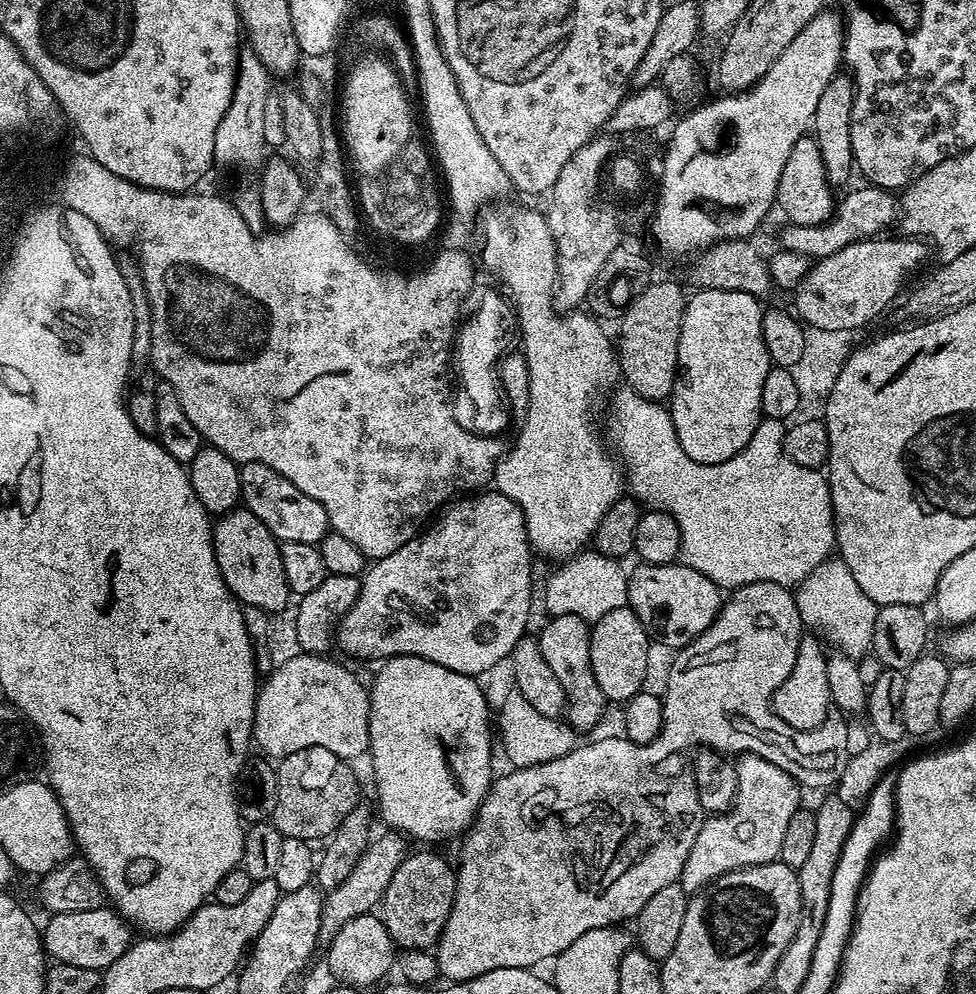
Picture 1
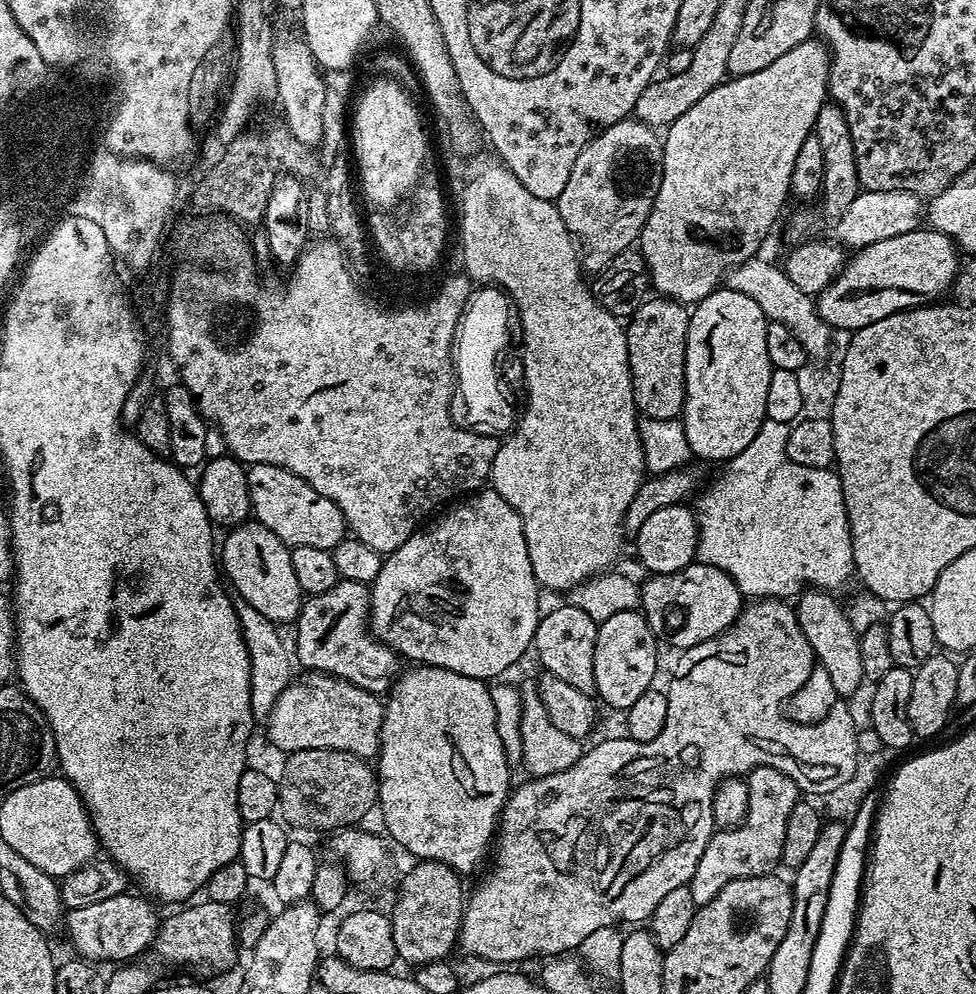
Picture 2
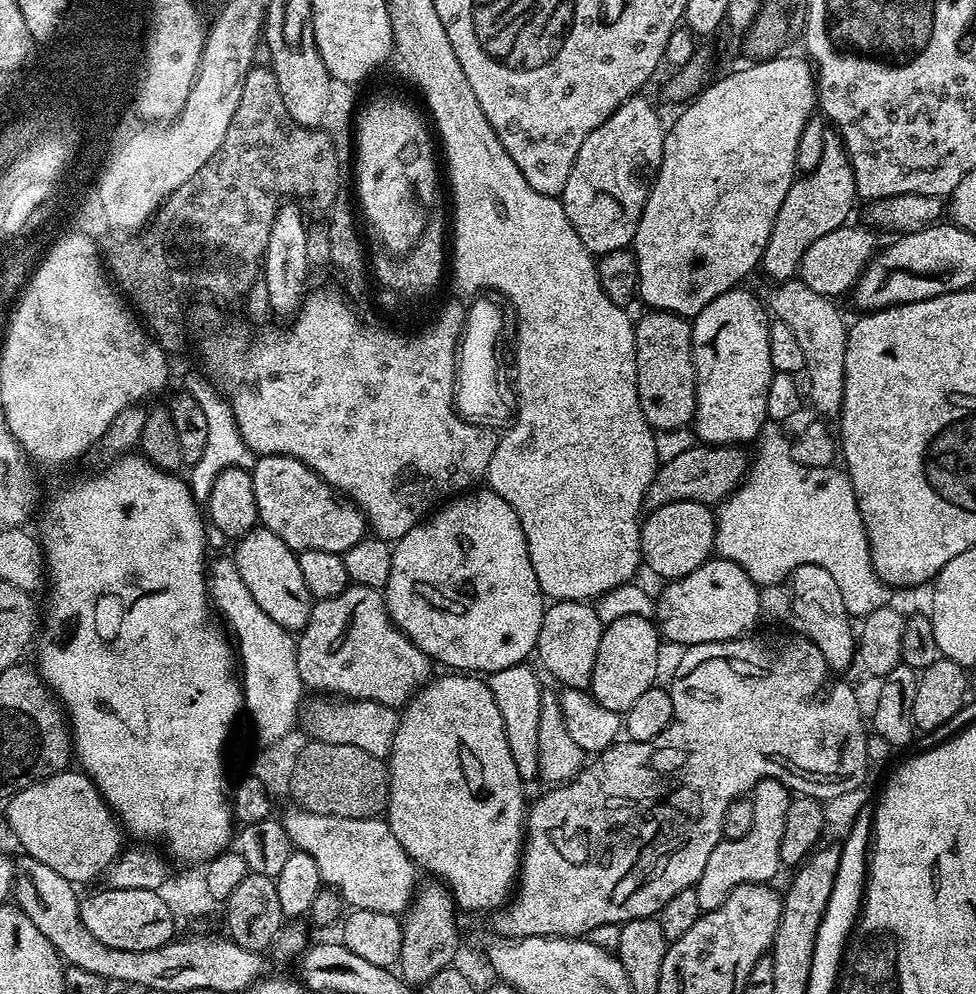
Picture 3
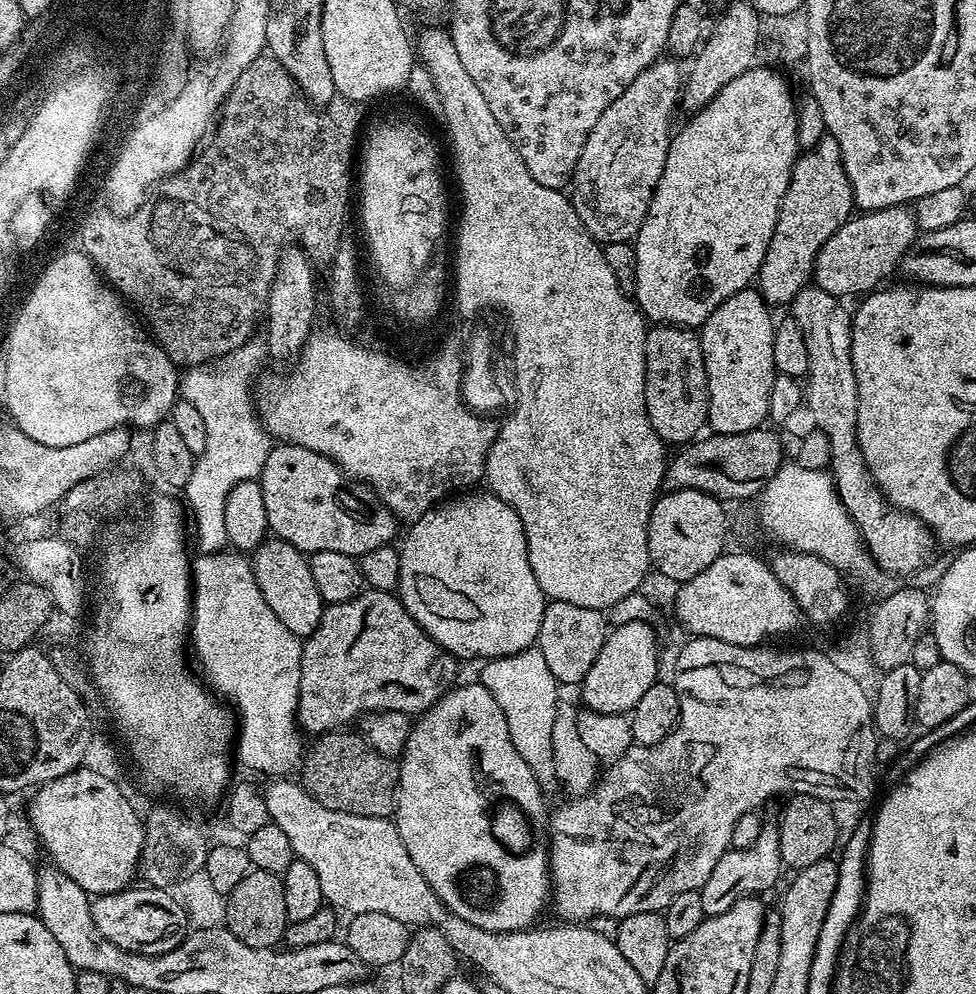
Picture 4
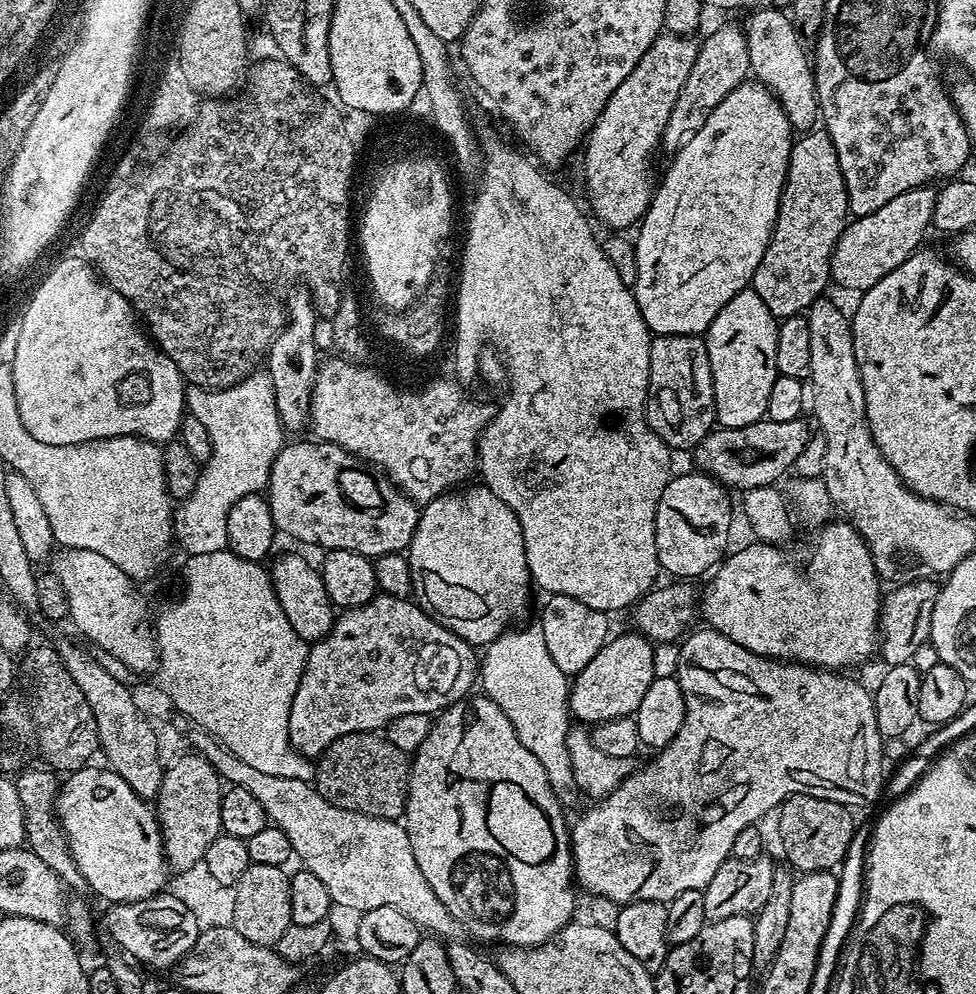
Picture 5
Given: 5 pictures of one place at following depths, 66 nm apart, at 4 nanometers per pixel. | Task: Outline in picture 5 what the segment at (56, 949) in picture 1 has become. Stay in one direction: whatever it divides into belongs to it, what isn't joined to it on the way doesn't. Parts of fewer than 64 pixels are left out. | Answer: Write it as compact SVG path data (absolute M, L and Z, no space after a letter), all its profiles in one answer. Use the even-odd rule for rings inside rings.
M171 894L114 904L107 910L111 943L131 957L137 965L145 964L148 968L175 968L176 963L196 945L196 939L202 931L190 910Z

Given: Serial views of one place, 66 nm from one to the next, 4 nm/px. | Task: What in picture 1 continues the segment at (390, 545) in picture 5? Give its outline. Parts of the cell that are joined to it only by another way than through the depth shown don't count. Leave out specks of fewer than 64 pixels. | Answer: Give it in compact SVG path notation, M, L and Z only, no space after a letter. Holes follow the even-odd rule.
M250 462L239 465L240 499L243 507L257 516L258 519L281 542L306 542L319 545L322 537L330 530L326 510L322 510L322 502L310 498L290 482L290 478L282 478L278 470L270 470L270 466L262 466L262 462Z

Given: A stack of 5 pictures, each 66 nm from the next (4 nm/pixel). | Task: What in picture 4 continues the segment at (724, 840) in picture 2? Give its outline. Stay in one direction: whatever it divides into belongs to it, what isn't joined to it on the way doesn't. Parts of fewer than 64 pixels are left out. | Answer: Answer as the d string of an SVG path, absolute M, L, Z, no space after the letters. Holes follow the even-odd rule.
M765 823L762 834L754 842L754 846L749 848L729 847L728 851L718 858L714 870L710 870L710 878L699 888L702 898L702 910L705 916L717 916L734 902L738 902L747 896L764 894L767 888L772 888L776 884L776 879L780 876L782 861L780 858L780 830L775 823Z

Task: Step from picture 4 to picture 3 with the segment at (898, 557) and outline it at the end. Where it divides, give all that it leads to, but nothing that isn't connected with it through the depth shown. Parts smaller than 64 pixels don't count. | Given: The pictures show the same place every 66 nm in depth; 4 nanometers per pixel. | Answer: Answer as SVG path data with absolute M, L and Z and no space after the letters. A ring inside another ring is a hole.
M798 278L785 280L775 285L776 292L766 296L766 308L779 323L790 326L798 346L804 351L804 367L808 384L812 387L812 404L824 418L835 417L844 401L844 371L846 370L846 342L849 325L836 309L835 299L814 294Z

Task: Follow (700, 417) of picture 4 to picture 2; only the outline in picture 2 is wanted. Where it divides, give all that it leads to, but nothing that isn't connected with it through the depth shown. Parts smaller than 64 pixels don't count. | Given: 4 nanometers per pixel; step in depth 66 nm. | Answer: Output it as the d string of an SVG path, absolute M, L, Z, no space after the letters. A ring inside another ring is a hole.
M645 299L636 307L636 313L627 317L628 365L637 413L649 420L674 420L684 410L686 334L690 312L677 300L655 299Z

